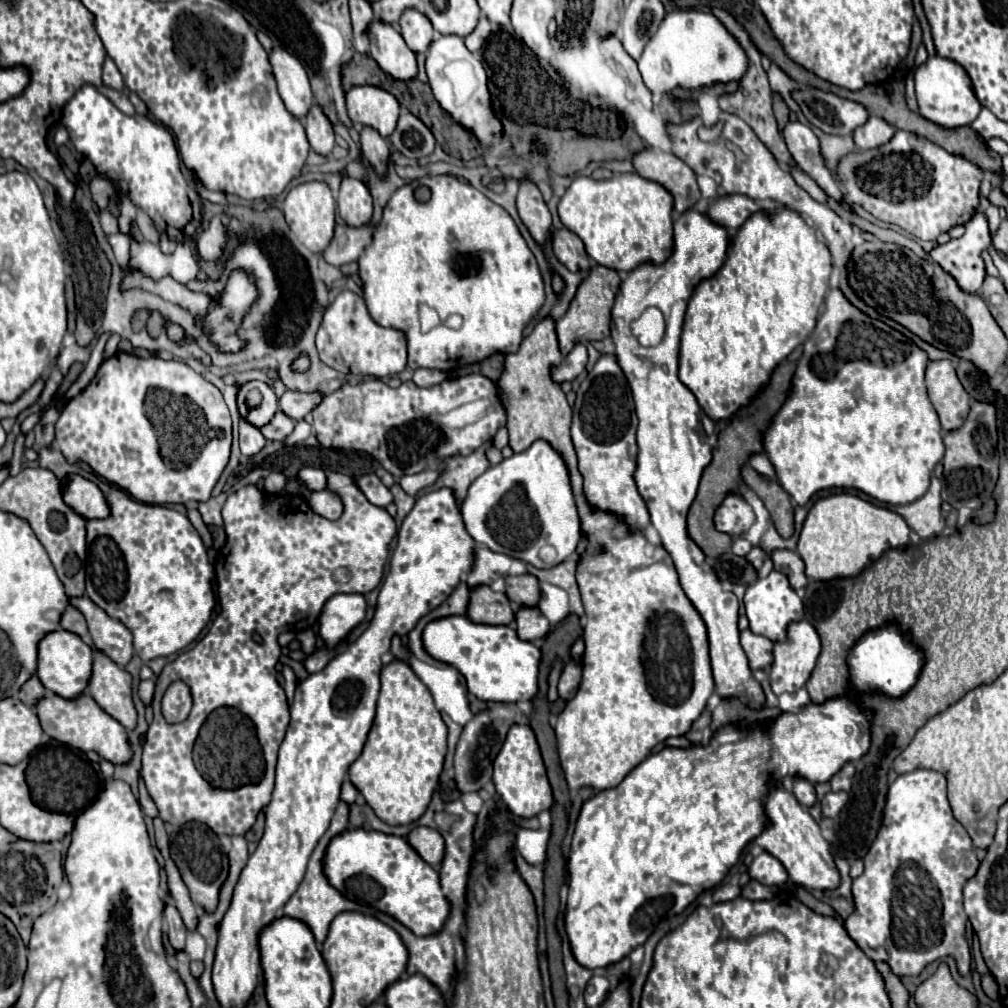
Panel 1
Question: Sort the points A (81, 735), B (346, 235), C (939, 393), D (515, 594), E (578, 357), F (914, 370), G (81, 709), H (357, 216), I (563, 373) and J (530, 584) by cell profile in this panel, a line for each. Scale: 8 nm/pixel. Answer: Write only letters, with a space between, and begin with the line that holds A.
A G
B
C
D J
E I
F
H

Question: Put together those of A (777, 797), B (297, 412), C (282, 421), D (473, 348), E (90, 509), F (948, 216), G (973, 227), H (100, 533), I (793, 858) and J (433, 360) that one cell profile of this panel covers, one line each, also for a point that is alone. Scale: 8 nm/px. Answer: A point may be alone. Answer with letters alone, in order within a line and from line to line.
A I
B
C
D J
E
F
G
H

